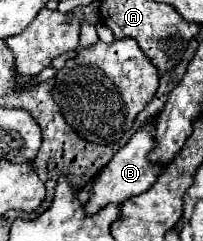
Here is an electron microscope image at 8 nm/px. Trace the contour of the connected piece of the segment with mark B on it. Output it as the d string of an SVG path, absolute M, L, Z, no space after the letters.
M147 122L147 126L143 126L143 130L139 130L115 156L113 160L103 168L103 172L93 180L93 186L89 190L89 198L85 204L85 214L93 216L97 214L101 208L109 206L109 204L121 204L131 196L143 194L145 190L149 190L149 186L157 180L157 176L163 172L163 166L159 164L151 164L147 160L149 152L155 148L155 136L153 136L153 122Z

